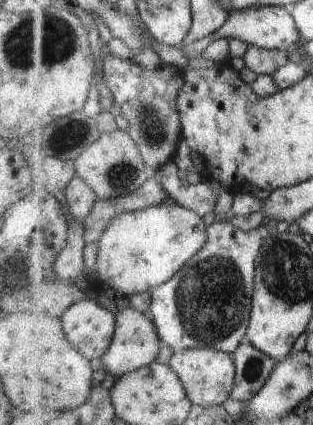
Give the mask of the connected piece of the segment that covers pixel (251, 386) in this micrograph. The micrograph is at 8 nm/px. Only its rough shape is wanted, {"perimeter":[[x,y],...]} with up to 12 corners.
{"perimeter":[[247,339],[235,351],[231,399],[251,402],[279,361]]}

